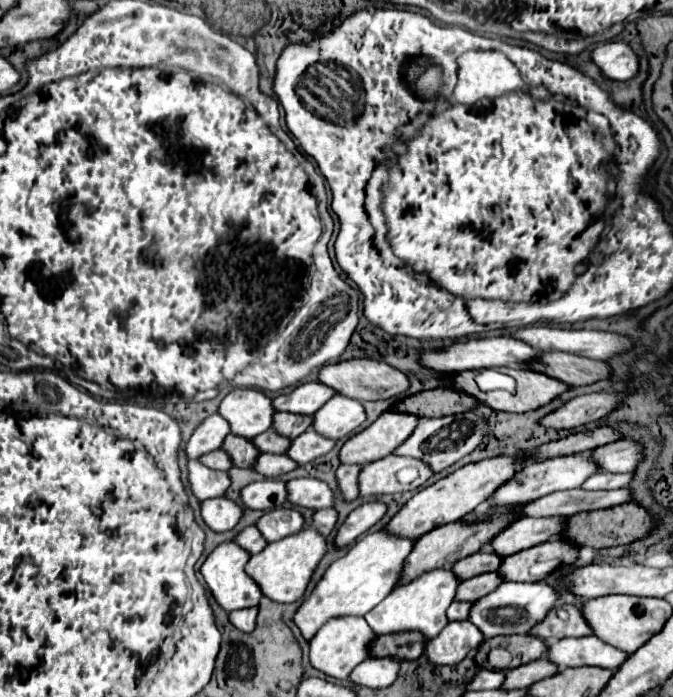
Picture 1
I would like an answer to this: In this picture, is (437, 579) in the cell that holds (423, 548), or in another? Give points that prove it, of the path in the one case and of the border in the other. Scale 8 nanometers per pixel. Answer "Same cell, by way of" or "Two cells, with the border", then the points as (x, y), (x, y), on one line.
Two cells, with the border (397, 585), (412, 582), (412, 580), (419, 578), (422, 574), (437, 570), (438, 568), (451, 569)

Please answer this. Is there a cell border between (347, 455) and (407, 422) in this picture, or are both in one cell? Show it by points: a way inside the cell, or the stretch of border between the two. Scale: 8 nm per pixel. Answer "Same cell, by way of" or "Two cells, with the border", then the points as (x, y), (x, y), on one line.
Same cell, by way of (381, 447)

